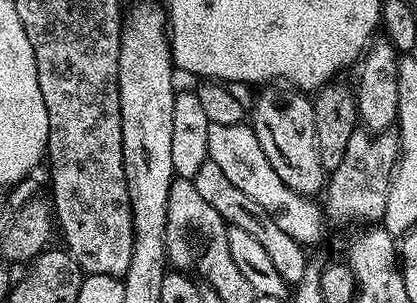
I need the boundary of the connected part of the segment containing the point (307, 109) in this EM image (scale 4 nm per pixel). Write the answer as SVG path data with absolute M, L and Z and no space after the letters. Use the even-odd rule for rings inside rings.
M268 85L261 91L264 92L256 95L256 103L250 112L250 126L258 137L258 145L262 145L262 153L270 157L270 165L274 165L274 173L282 177L287 187L294 189L300 195L319 196L319 191L321 194L326 187L326 172L322 165L322 157L318 157L318 133L314 121L315 102L305 92L288 85Z

